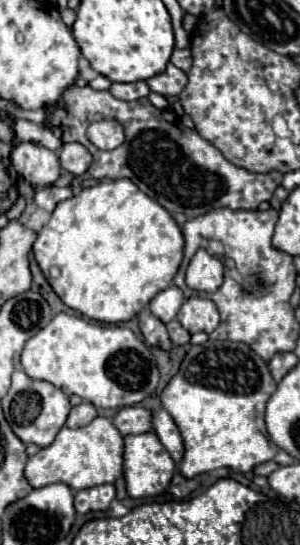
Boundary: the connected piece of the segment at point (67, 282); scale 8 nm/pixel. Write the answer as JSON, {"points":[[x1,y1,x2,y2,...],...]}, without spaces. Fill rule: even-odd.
{"points":[[121,178,83,188,77,196,59,202,47,226,37,234,33,254,51,288,69,308,93,320,117,324,131,320,135,314,147,308,159,290,171,286,173,276,183,260,183,234,163,206,143,194,129,178],[51,268,59,270,57,278,51,276]]}

